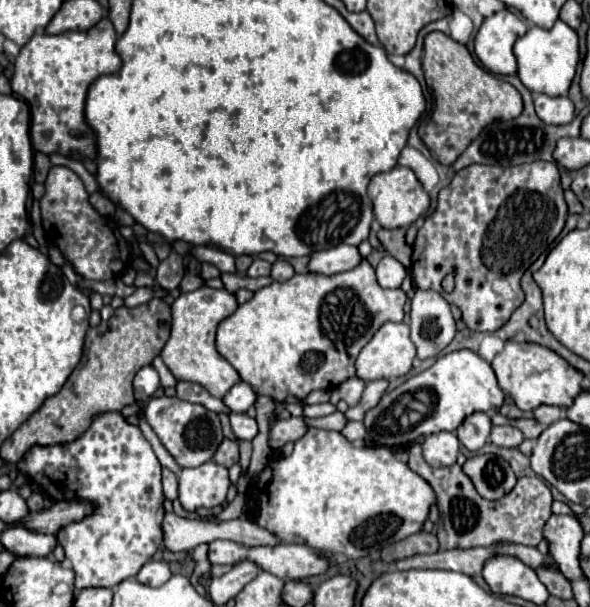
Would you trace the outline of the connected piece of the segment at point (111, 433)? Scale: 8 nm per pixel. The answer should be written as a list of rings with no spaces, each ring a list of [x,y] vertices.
[[[118,411],[100,413],[92,419],[90,427],[74,441],[58,445],[34,445],[18,463],[18,471],[24,473],[32,483],[36,483],[42,493],[54,497],[56,501],[76,499],[80,483],[80,499],[88,501],[94,509],[80,521],[62,527],[56,537],[66,551],[66,561],[76,573],[76,589],[84,587],[114,587],[128,577],[134,577],[140,567],[152,559],[152,555],[162,549],[164,543],[164,491],[162,491],[162,465],[158,463],[152,445],[144,437],[138,425],[126,421]]]

